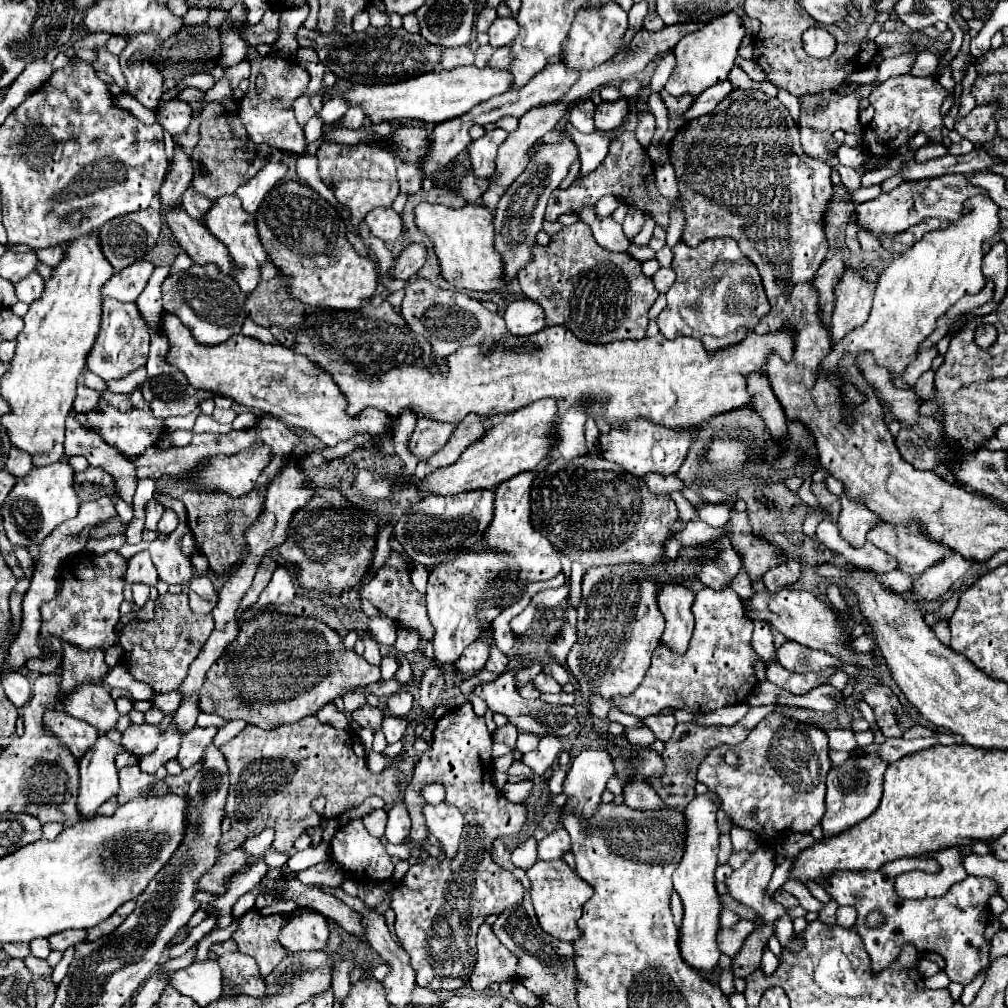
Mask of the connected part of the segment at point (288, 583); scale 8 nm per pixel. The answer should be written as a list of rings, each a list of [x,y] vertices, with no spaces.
[[[278,565],[268,587],[262,591],[258,599],[258,607],[264,609],[270,603],[286,603],[286,601],[292,601],[294,595],[296,595],[296,587],[294,587],[290,569],[286,565]]]

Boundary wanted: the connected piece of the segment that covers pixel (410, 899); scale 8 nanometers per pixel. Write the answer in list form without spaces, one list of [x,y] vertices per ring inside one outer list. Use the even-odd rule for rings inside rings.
[[[466,701],[446,713],[434,729],[432,747],[420,757],[414,775],[404,791],[404,801],[412,817],[412,831],[422,833],[420,789],[426,783],[440,781],[446,789],[446,803],[456,805],[464,819],[464,835],[460,851],[452,863],[428,857],[408,869],[402,883],[392,893],[392,909],[396,913],[396,937],[402,949],[410,955],[410,965],[416,971],[416,983],[430,991],[452,991],[468,983],[476,955],[476,931],[486,915],[502,913],[506,907],[522,901],[522,883],[506,869],[498,867],[492,857],[492,841],[500,835],[512,835],[526,821],[526,807],[508,801],[492,785],[492,735],[486,729],[484,717],[476,715],[472,703]]]

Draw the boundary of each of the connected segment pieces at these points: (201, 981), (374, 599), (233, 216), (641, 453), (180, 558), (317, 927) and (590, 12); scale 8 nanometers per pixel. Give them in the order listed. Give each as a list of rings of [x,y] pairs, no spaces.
[[[212,957],[204,963],[192,963],[186,969],[166,975],[166,981],[180,995],[192,997],[200,1007],[210,1005],[210,1001],[216,1001],[222,995],[222,971]]]
[[[392,553],[390,559],[386,561],[386,565],[382,569],[378,569],[376,577],[366,587],[362,587],[360,597],[362,599],[368,599],[386,617],[394,617],[400,625],[410,627],[410,629],[416,629],[422,635],[422,645],[418,647],[418,651],[424,651],[427,642],[433,639],[434,628],[430,621],[428,621],[428,615],[426,615],[426,601],[414,589],[414,585],[410,581],[410,573],[408,573],[408,563],[398,553]]]
[[[226,195],[226,197],[218,199],[212,205],[212,209],[208,211],[208,215],[206,215],[206,227],[208,227],[208,231],[218,241],[222,241],[226,245],[226,249],[230,253],[230,259],[232,259],[230,275],[236,279],[236,283],[240,285],[240,289],[246,295],[250,291],[254,291],[256,285],[258,285],[258,281],[260,281],[260,267],[262,267],[262,263],[268,261],[268,253],[264,251],[264,247],[260,243],[254,217],[250,213],[242,211],[242,205],[240,205],[240,201],[234,195]]]
[[[636,417],[624,429],[610,429],[610,433],[600,435],[600,452],[603,458],[617,463],[630,471],[632,475],[646,475],[646,473],[660,473],[660,475],[674,475],[682,461],[686,459],[688,447],[698,439],[698,429],[688,431],[672,431],[660,423],[654,423],[646,417]]]
[[[180,523],[166,541],[154,539],[148,547],[152,563],[158,569],[158,577],[166,583],[186,583],[188,579],[192,579],[190,557],[180,551],[180,539],[184,537],[184,533],[188,533],[188,527],[186,523]]]
[[[298,907],[286,915],[278,941],[288,951],[312,951],[324,949],[328,935],[328,919],[322,913],[308,907]]]
[[[606,3],[602,7],[588,7],[578,11],[572,23],[572,35],[562,43],[562,63],[570,71],[592,71],[610,61],[618,53],[626,51],[624,35],[628,31],[628,15],[618,3]]]

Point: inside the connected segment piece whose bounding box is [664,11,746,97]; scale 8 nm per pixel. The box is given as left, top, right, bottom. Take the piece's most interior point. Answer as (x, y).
(704, 57)

